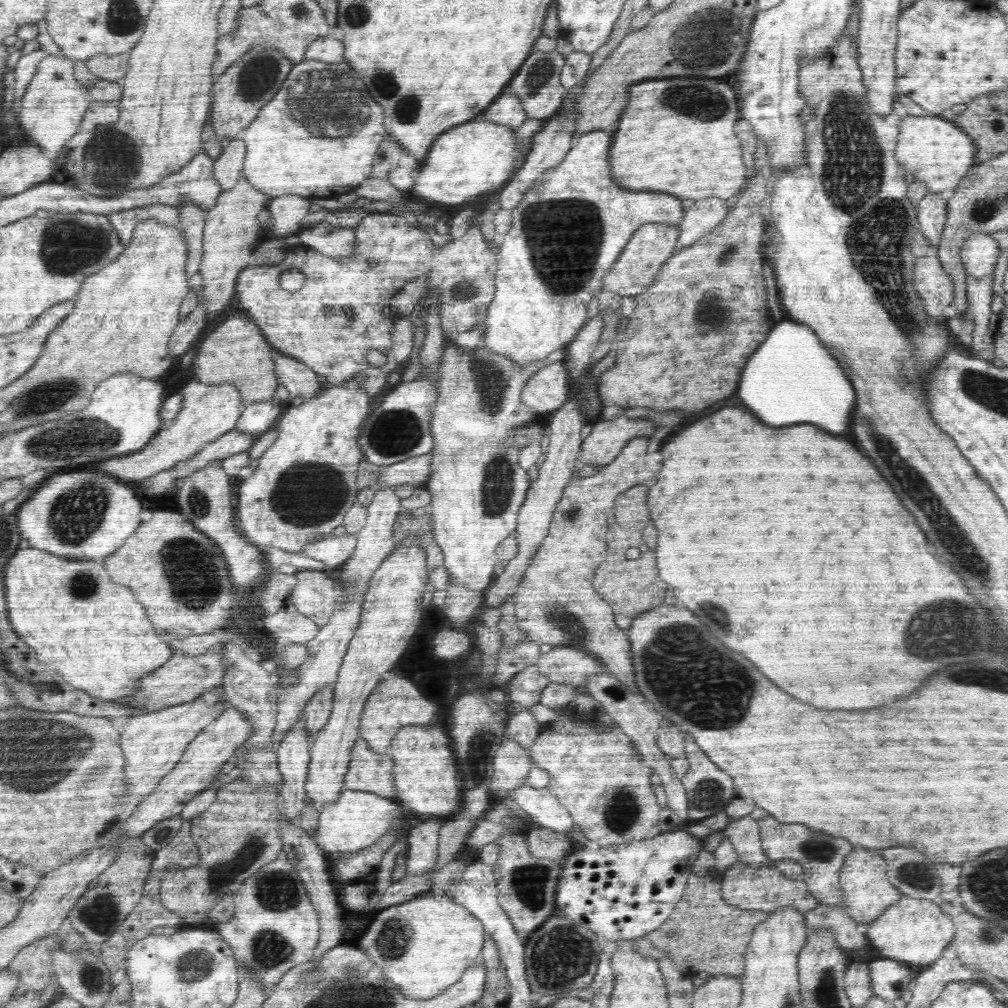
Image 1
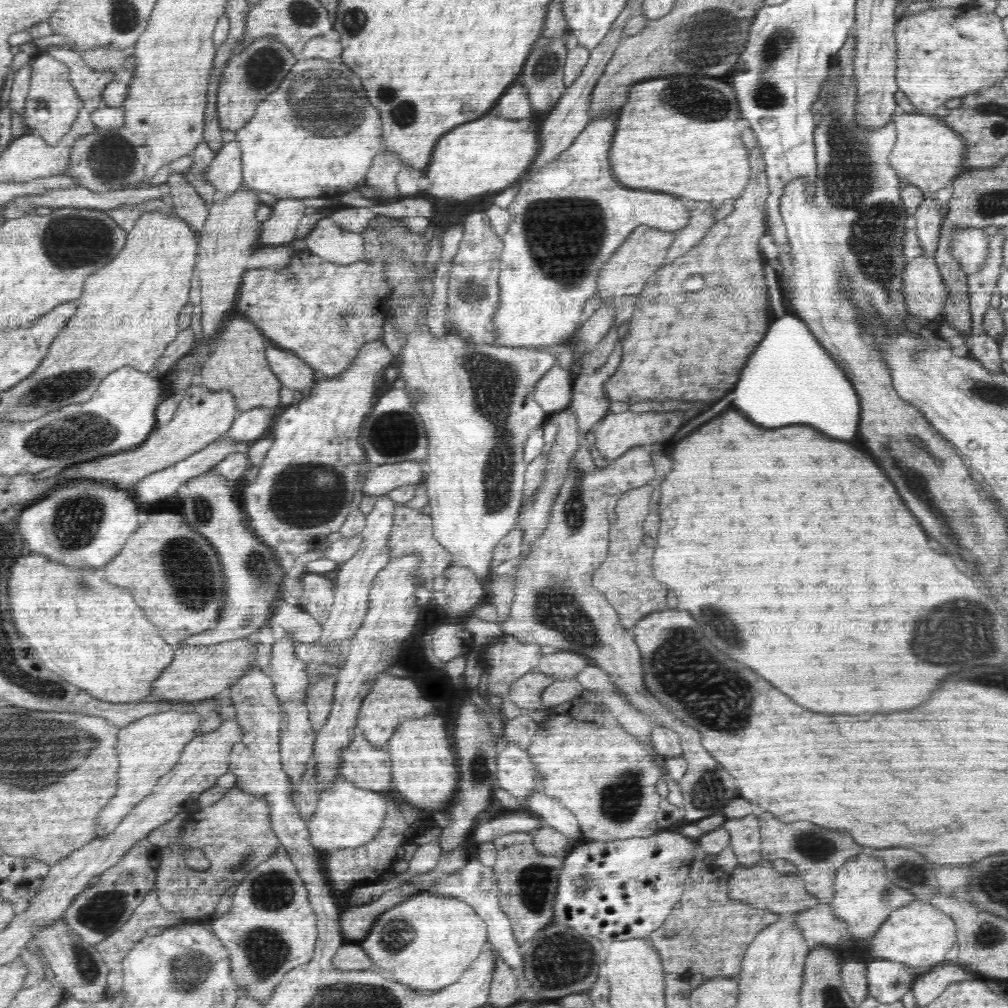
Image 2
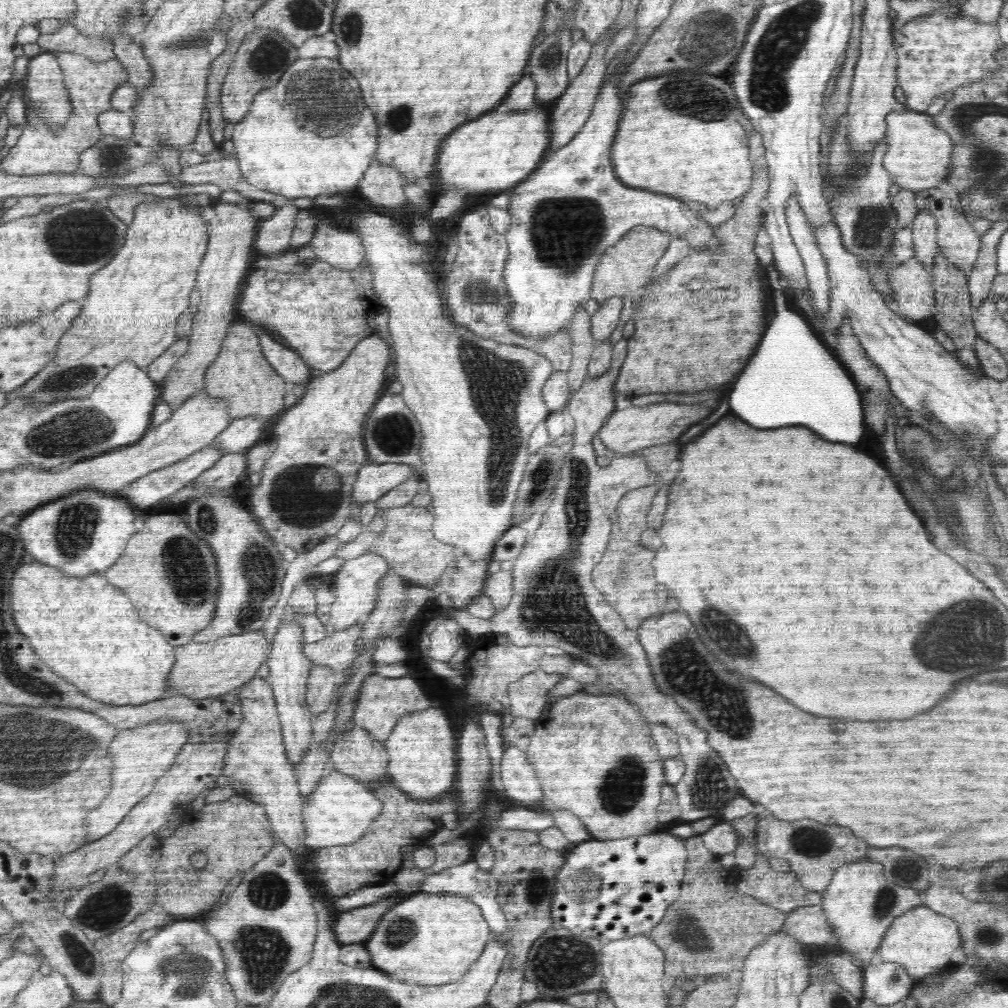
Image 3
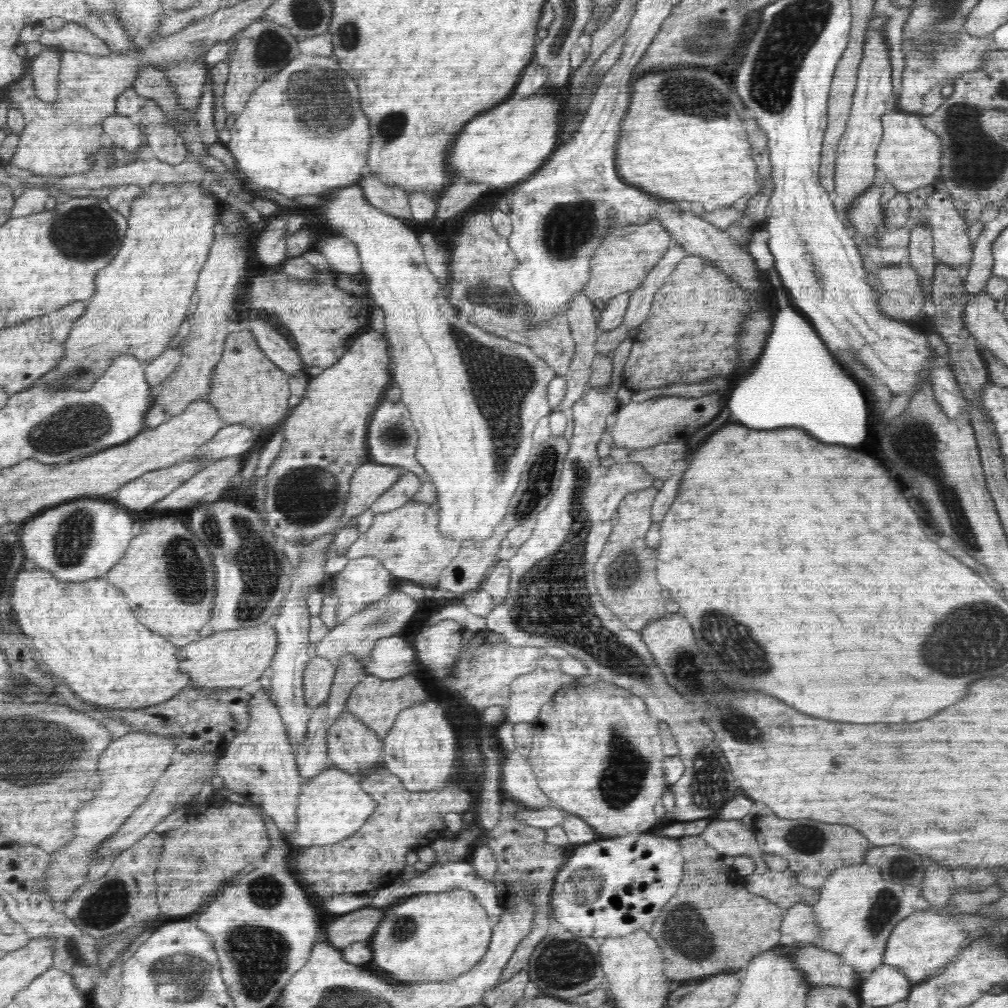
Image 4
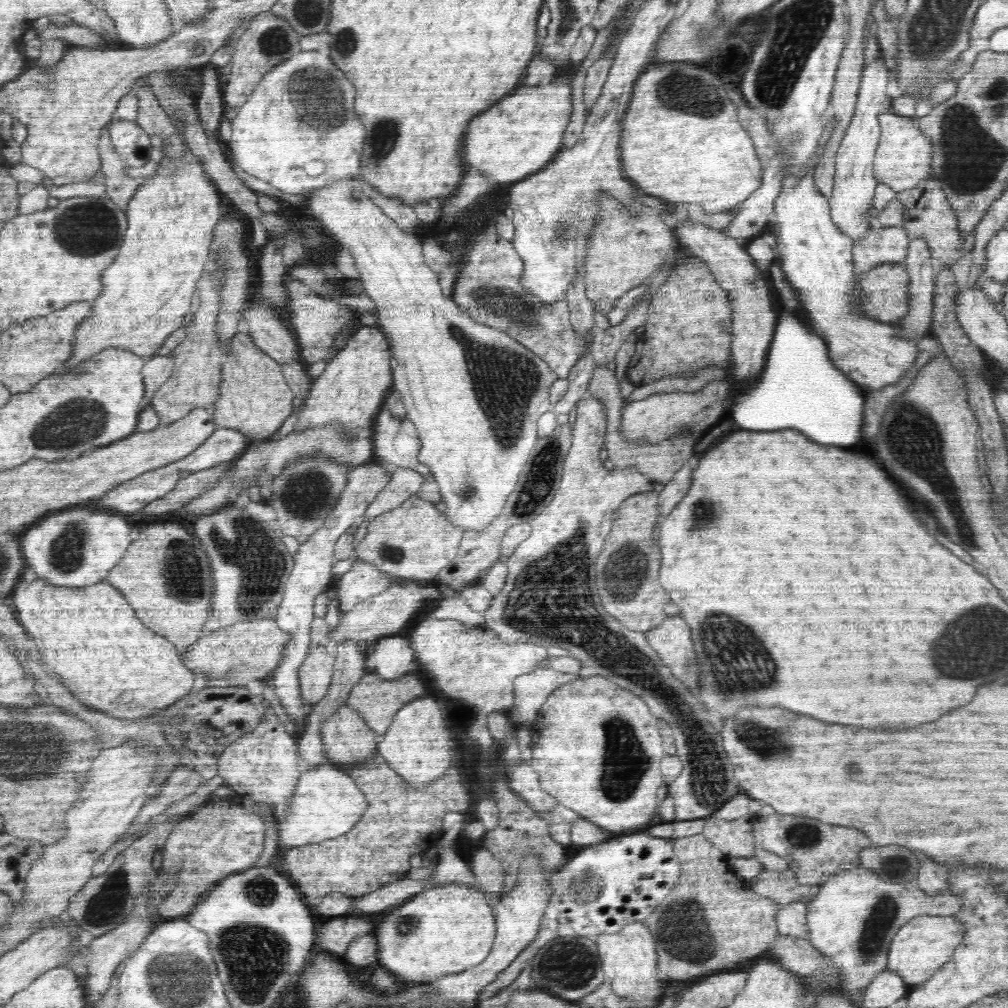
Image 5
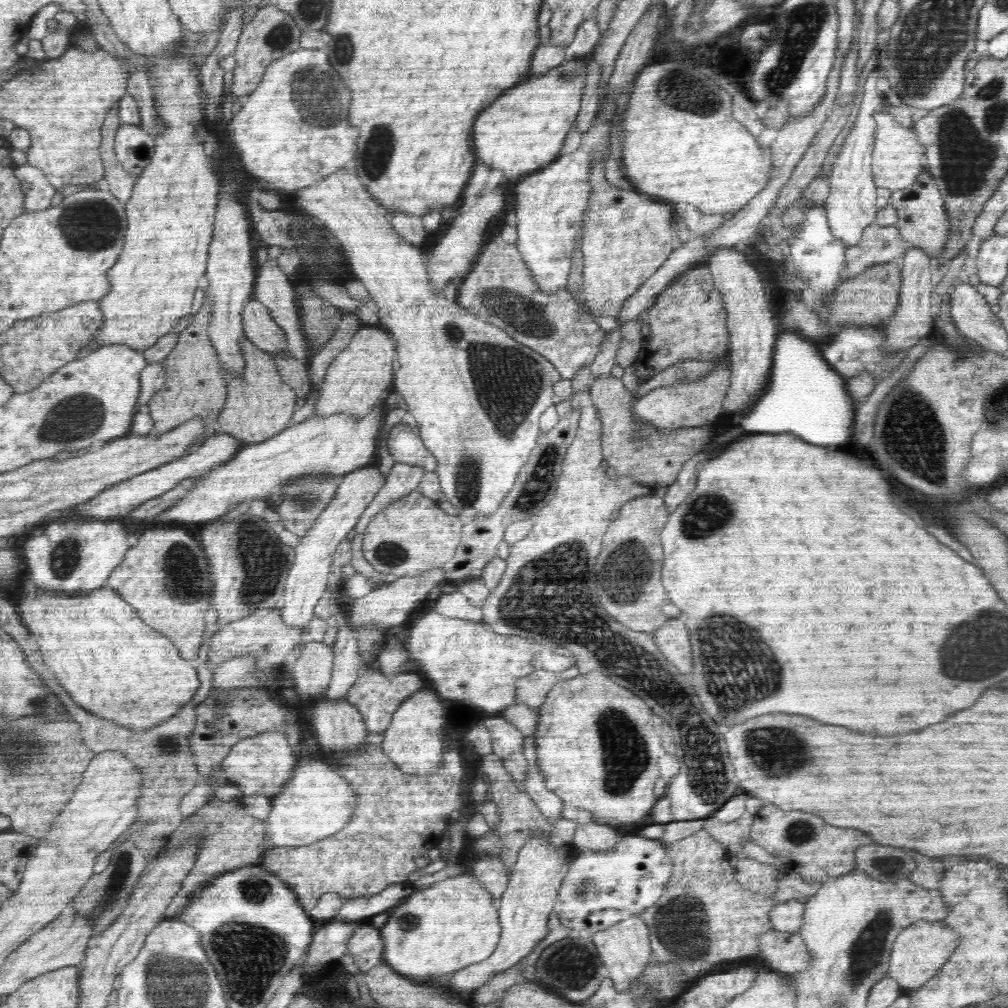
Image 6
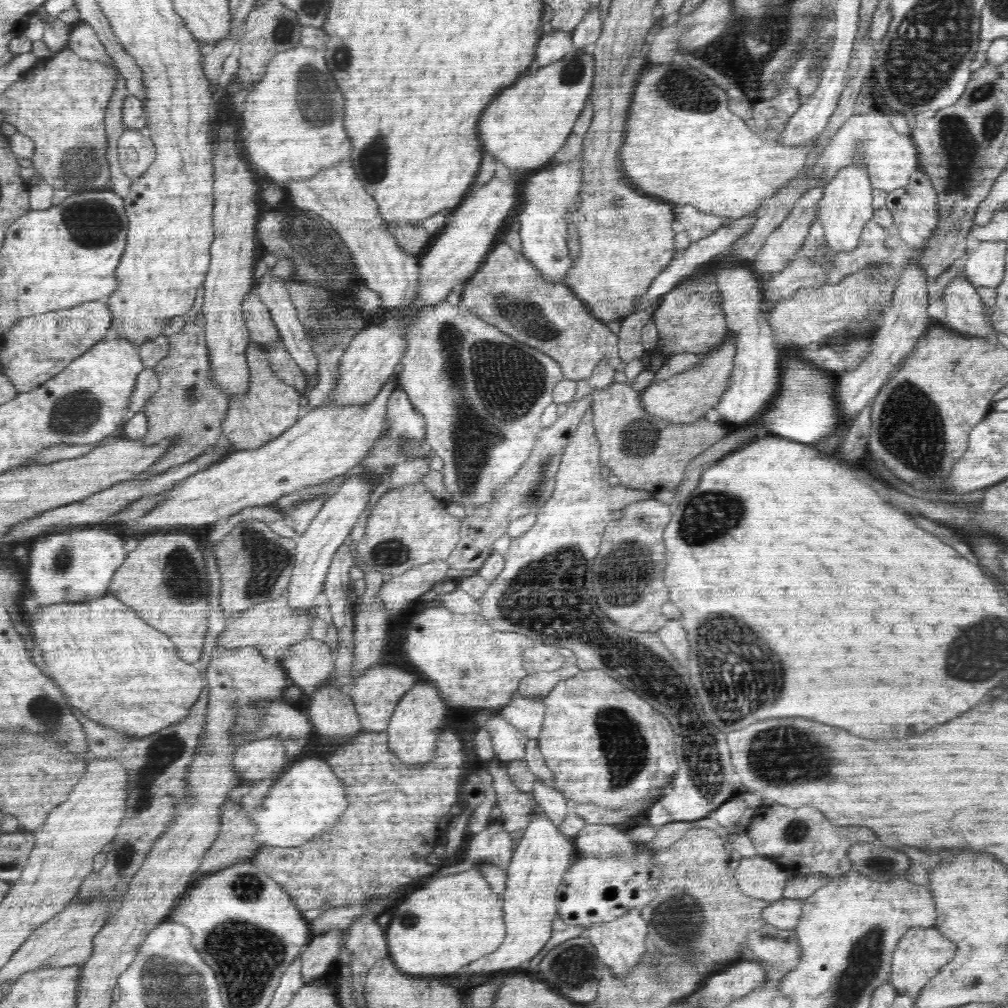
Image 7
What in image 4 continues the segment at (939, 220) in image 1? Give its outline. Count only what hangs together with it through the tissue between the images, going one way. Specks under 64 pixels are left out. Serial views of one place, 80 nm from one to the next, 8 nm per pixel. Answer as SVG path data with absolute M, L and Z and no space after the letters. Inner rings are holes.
M920 223L911 228L909 255L912 267L920 277L920 285L926 291L926 301L930 300L930 285L938 261L934 256L934 239L928 223Z

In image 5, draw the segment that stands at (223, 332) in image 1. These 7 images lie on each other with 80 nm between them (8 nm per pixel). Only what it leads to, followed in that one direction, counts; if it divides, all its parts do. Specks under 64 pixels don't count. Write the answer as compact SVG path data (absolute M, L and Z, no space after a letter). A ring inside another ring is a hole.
M236 333L234 338L229 340L229 349L221 366L221 375L220 396L216 398L211 410L218 428L236 429L251 440L260 441L272 438L273 434L284 424L286 418L296 411L296 407L293 405L295 395L286 383L282 365L260 350L248 333Z

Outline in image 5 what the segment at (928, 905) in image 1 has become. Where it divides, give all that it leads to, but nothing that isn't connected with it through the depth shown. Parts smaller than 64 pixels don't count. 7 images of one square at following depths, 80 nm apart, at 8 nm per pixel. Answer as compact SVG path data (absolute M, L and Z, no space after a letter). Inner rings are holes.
M918 915L906 922L894 936L888 951L887 968L902 977L906 985L925 983L937 970L952 958L952 954L962 945L966 926L954 916L935 917Z

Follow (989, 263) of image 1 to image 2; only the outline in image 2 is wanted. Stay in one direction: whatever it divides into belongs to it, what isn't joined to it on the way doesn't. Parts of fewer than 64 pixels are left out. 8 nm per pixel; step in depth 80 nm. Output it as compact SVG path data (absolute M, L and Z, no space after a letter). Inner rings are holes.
M968 226L954 228L952 232L952 255L967 274L974 274L982 268L988 256L988 236L982 229Z

